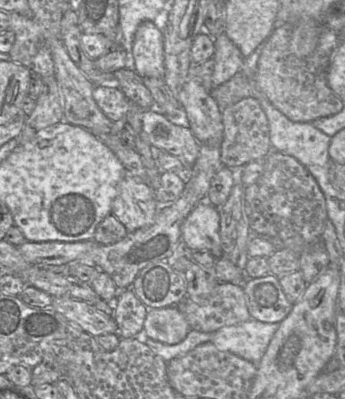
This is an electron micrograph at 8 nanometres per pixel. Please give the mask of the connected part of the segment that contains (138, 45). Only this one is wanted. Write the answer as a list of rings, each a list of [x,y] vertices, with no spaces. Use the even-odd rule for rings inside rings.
[[[143,21],[136,29],[131,49],[131,66],[141,77],[163,78],[163,33],[151,21]]]

